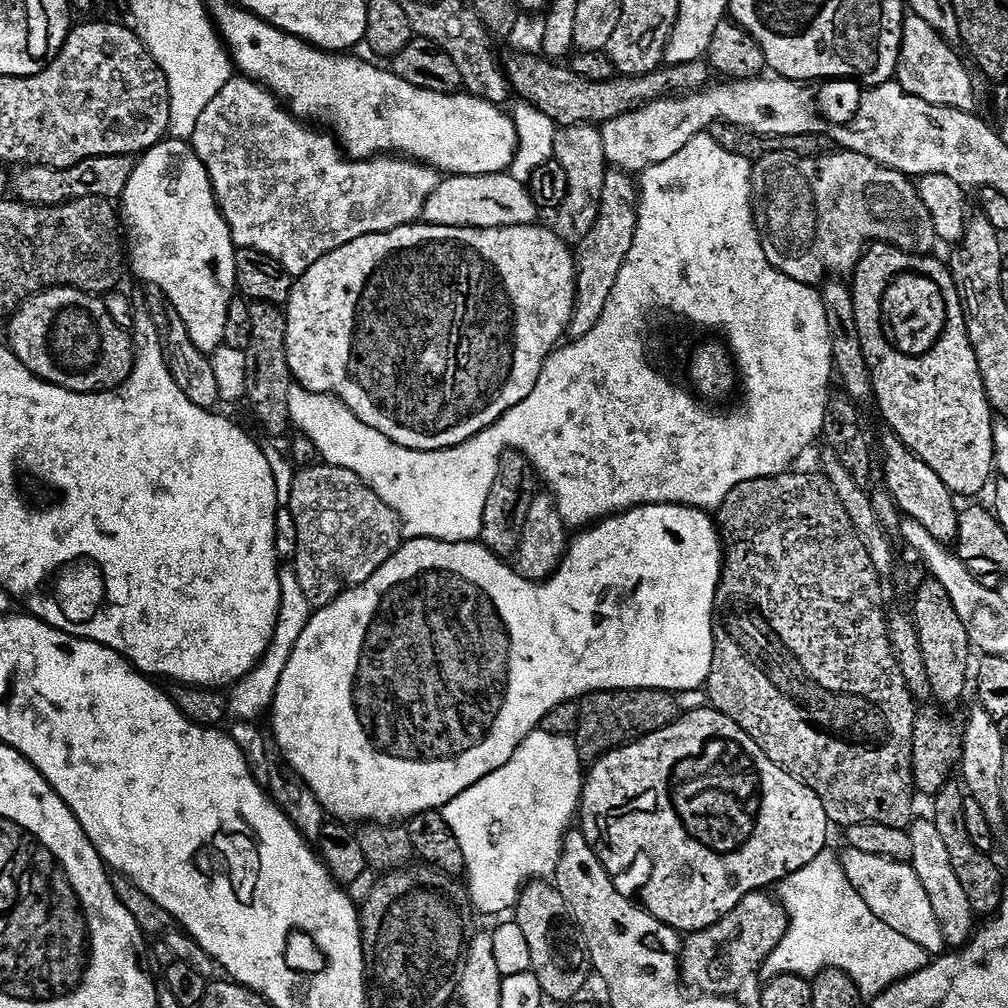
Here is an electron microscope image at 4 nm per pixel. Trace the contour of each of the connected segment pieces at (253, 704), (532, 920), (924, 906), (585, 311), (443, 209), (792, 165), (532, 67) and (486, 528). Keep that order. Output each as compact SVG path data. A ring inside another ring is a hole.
M281 567L280 589L282 590L282 602L272 644L266 650L266 654L262 654L262 658L256 663L252 673L242 677L237 684L231 685L230 691L227 693L228 714L233 721L256 722L261 719L259 716L263 712L265 715L271 709L274 698L278 694L278 682L282 682L282 674L286 671L286 662L290 662L290 654L294 654L294 646L298 642L298 638L302 638L302 630L306 630L308 619L313 614L313 606L298 583L295 567Z
M532 881L520 893L514 909L514 921L526 937L530 947L531 971L538 978L545 997L556 1002L575 1001L592 978L594 969L589 944L573 918L566 898L549 881Z
M848 846L845 852L839 853L840 865L850 878L850 886L858 890L862 902L874 910L890 930L898 930L926 950L929 957L945 955L946 945L942 938L942 926L938 926L938 917L934 915L934 906L930 906L930 898L926 894L922 882L918 882L918 874L912 869L911 863L892 861L890 858L879 857L878 854L863 853L854 846Z
M608 171L606 182L602 186L602 206L598 222L594 222L590 234L586 234L579 249L581 252L575 253L576 305L566 333L569 341L586 338L586 334L590 334L594 326L598 326L598 318L602 318L602 310L606 310L606 302L610 302L614 282L618 282L618 274L626 262L626 254L630 254L630 246L634 246L634 234L638 226L636 209L639 206L637 181L626 171Z
M510 174L453 176L441 179L440 185L426 198L423 223L451 228L505 228L537 223L538 209L526 184Z
M773 150L765 151L763 155L764 154L765 156L762 157L760 161L757 159L752 165L752 211L756 218L756 229L760 235L762 250L766 250L766 258L768 261L782 274L794 278L794 282L802 282L803 284L811 284L813 286L819 285L826 276L824 275L824 268L826 271L832 272L828 274L842 274L838 272L851 274L855 272L856 263L858 263L860 257L864 255L865 248L877 242L892 244L896 248L901 248L907 252L917 254L931 253L933 251L932 247L937 247L938 241L936 231L934 230L934 222L922 202L919 187L917 187L909 177L894 171L893 168L882 166L868 157L863 157L862 154L843 150L836 150L831 154L823 154L816 157L798 157L792 153L778 153Z
M521 55L516 60L507 61L506 71L508 81L512 84L513 93L521 101L528 101L538 110L546 114L546 117L560 128L569 128L575 124L595 124L601 126L610 122L611 119L618 118L619 115L626 115L632 111L654 103L656 100L666 99L668 97L681 97L685 93L699 92L709 83L710 69L704 60L695 60L685 64L670 64L655 68L653 72L638 74L637 76L621 76L619 74L606 82L590 82L586 78L573 72L571 67L561 66L547 58L535 58L529 55Z
M523 451L505 452L494 474L494 486L490 486L490 494L486 498L486 510L482 510L479 543L490 549L495 556L511 557L520 544L522 526L526 526L526 513L530 510L530 502L534 502L537 494L538 472L533 468L531 459Z

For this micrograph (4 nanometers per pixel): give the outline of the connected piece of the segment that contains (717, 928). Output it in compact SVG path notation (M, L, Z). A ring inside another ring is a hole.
M761 890L746 894L730 914L701 932L691 933L683 941L680 975L685 985L705 996L735 997L755 972L763 969L770 954L788 932L788 913L775 895Z

